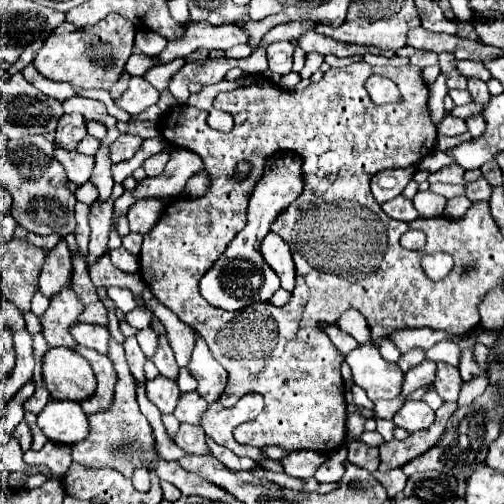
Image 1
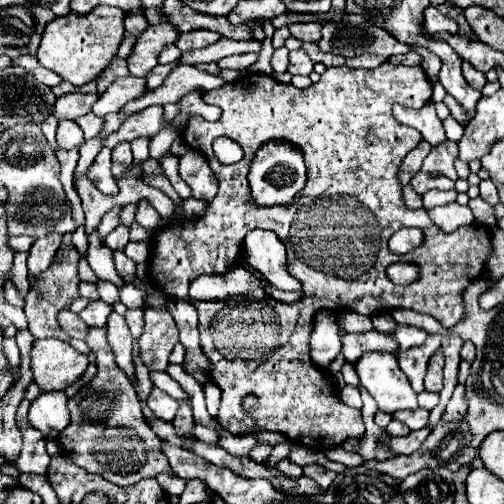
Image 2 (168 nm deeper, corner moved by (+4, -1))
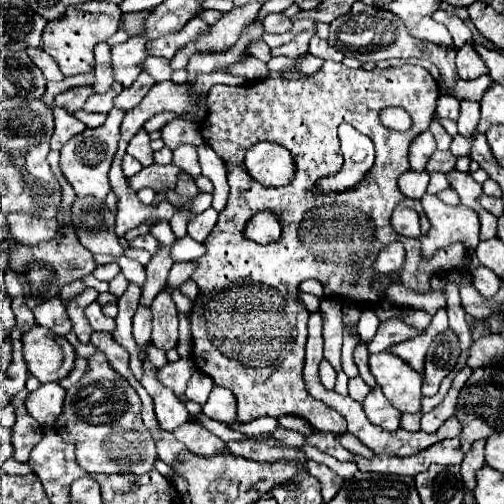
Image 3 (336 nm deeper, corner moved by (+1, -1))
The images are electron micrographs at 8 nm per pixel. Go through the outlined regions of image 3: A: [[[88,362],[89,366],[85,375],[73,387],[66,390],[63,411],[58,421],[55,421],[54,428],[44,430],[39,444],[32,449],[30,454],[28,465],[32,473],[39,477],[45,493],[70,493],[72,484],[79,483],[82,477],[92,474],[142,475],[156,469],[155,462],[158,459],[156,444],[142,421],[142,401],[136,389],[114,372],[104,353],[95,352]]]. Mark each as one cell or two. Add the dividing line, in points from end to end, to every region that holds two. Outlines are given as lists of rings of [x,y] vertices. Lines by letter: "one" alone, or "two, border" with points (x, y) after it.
A: two, border (54, 428), (64, 440), (73, 445), (76, 462), (89, 474)

